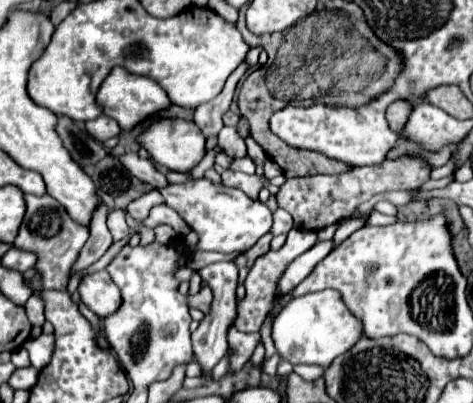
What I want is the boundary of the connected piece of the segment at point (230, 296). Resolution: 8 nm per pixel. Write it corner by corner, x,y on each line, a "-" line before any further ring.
218,261
212,265
206,265
198,271
200,277
208,283
208,287
214,291
214,305
212,311
202,319
200,327
192,333
192,347
194,347
194,359
202,367
202,375
210,375
214,365
226,355
228,341
226,333
236,317
236,283
238,283
238,267
234,261

